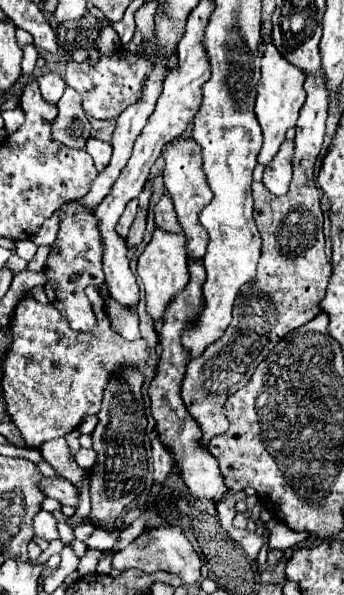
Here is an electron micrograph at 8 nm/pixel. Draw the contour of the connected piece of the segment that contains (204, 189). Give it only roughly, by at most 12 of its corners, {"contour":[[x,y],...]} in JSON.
{"contour":[[192,138],[164,146],[164,186],[200,260],[208,234],[198,216],[212,200]]}

